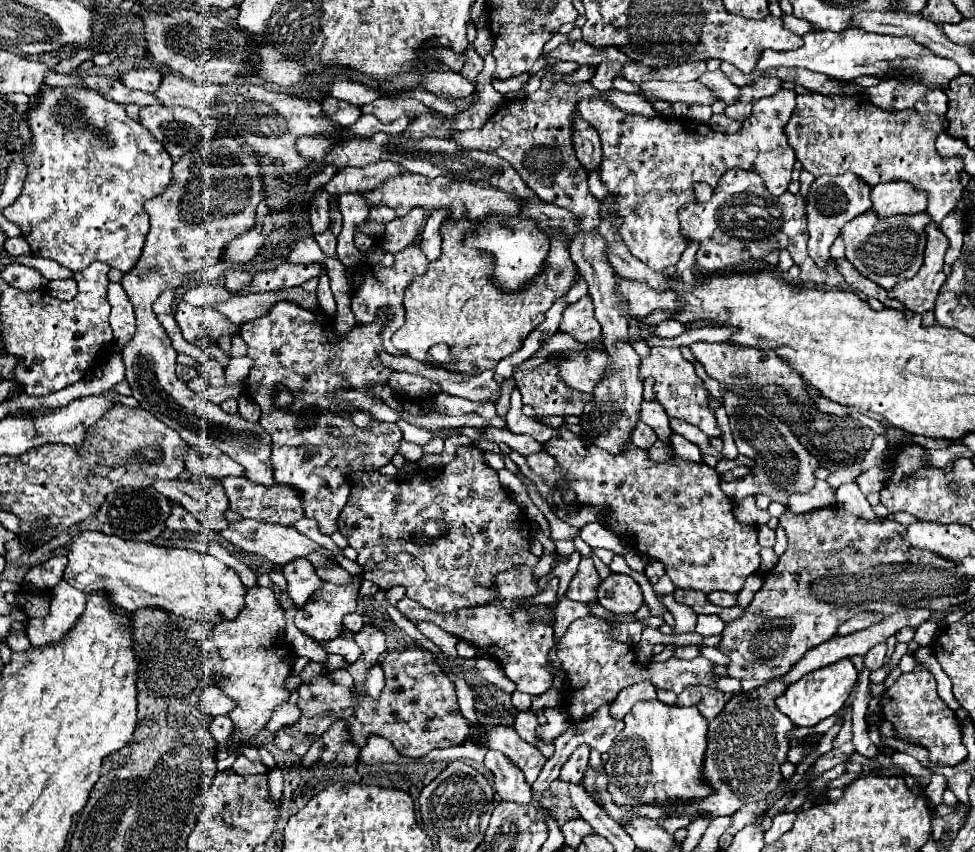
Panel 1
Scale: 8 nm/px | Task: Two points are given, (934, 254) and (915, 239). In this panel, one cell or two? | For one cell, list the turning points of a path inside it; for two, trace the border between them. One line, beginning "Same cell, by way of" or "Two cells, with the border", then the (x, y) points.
Two cells, with the border (888, 291), (895, 288), (898, 282), (913, 278), (922, 267), (927, 242), (925, 227), (931, 221)

